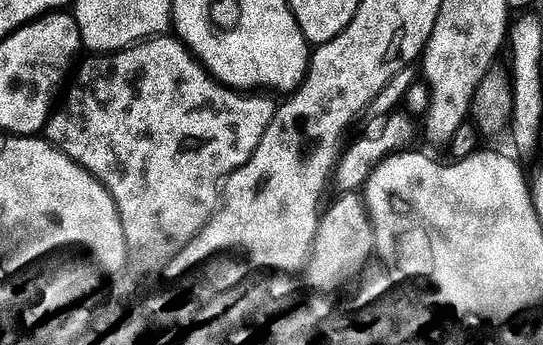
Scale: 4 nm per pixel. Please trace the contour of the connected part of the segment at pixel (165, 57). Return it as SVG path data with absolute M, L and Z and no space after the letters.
M171 34L157 35L122 51L88 57L92 59L75 68L76 80L46 126L49 136L80 135L55 140L54 146L89 171L110 193L119 209L131 274L140 279L161 278L174 257L212 220L220 205L224 180L252 159L278 106L277 100L264 96L267 94L245 93L219 83L185 42L172 38Z

